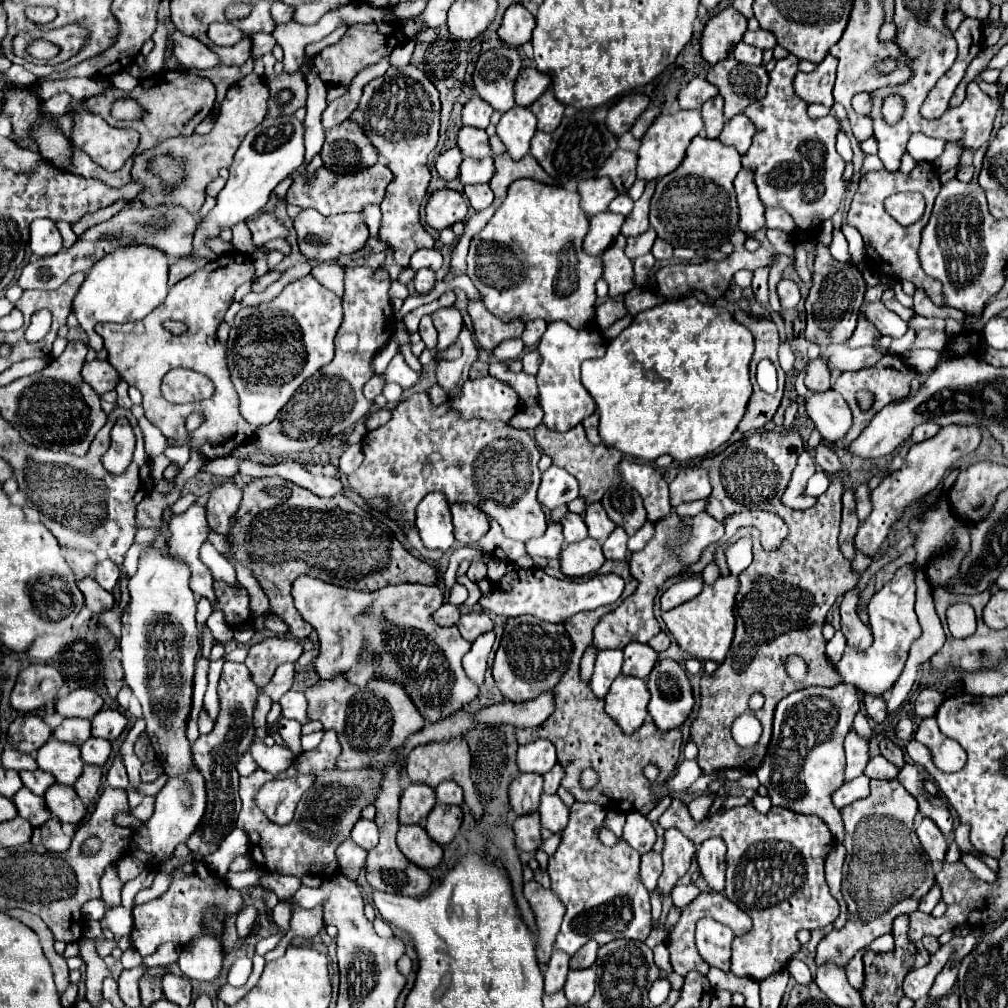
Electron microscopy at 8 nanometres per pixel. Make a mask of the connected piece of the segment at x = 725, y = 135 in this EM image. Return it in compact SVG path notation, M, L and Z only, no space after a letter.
M739 113L737 117L733 117L725 123L725 127L719 135L719 141L725 145L737 147L737 151L743 155L749 149L753 135L755 135L755 127L751 125L749 117L745 113Z

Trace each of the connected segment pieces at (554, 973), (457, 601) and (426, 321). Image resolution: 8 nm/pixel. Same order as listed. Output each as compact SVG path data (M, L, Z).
M553 951L545 973L545 993L555 993L563 989L569 971L569 957L563 951Z
M455 584L449 592L449 603L455 606L461 605L468 597L467 589L461 584Z
M425 315L421 319L421 323L419 323L419 335L421 335L423 343L427 345L427 349L435 349L437 347L437 331L435 331L429 315Z

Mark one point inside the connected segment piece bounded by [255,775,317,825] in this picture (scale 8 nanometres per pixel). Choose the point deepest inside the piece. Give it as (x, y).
(277, 799)

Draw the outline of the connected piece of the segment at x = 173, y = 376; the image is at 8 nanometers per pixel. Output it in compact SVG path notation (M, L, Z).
M171 369L163 377L161 393L169 403L193 403L211 397L215 391L207 375L191 369Z

